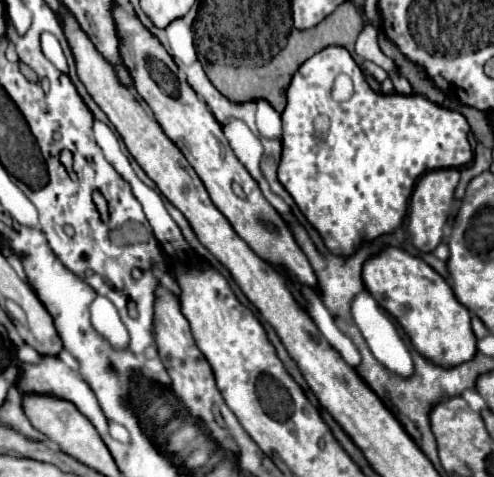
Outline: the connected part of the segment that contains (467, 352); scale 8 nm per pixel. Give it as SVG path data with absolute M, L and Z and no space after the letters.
M384 247L378 255L374 255L374 257L364 261L362 279L364 279L366 289L378 301L378 305L382 305L392 317L398 319L398 323L408 333L412 345L424 357L430 357L430 361L434 361L438 365L446 365L446 367L460 365L462 361L470 361L470 357L474 357L474 353L476 353L476 337L474 337L472 327L470 327L468 309L454 297L450 285L430 265L426 265L420 257L414 257L414 255L406 253L400 247Z

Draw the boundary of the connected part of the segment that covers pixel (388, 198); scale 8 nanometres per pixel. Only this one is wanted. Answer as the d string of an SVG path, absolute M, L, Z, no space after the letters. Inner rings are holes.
M328 45L324 47L322 51L314 53L310 59L306 59L298 71L294 73L292 77L292 83L288 87L288 105L286 109L282 111L282 159L280 159L280 165L278 165L278 179L280 183L286 187L286 191L294 197L296 205L300 207L300 211L304 213L304 217L318 229L318 233L322 235L324 243L328 245L330 251L338 253L338 255L350 255L356 251L356 247L362 243L362 241L370 241L374 237L380 237L384 233L390 233L394 231L406 211L408 211L408 199L410 199L410 193L418 181L418 177L426 171L434 171L434 169L448 169L448 167L462 167L462 165L468 165L470 163L470 157L472 157L472 149L470 149L470 143L468 143L468 123L466 119L458 113L458 111L450 111L450 109L444 109L432 101L428 101L426 97L422 95L400 95L400 93L392 93L392 95L380 95L376 91L370 89L370 85L366 83L366 77L362 73L362 69L358 67L358 63L352 59L352 55L344 49L344 47L336 47L336 45ZM336 75L348 75L352 81L354 81L354 93L348 101L334 101L332 99L332 79L336 79Z

